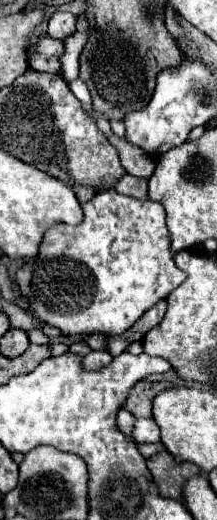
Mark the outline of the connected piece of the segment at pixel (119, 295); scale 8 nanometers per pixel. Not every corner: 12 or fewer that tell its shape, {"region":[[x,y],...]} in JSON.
{"region":[[95,193],[17,271],[63,335],[121,335],[185,273],[163,205]]}

